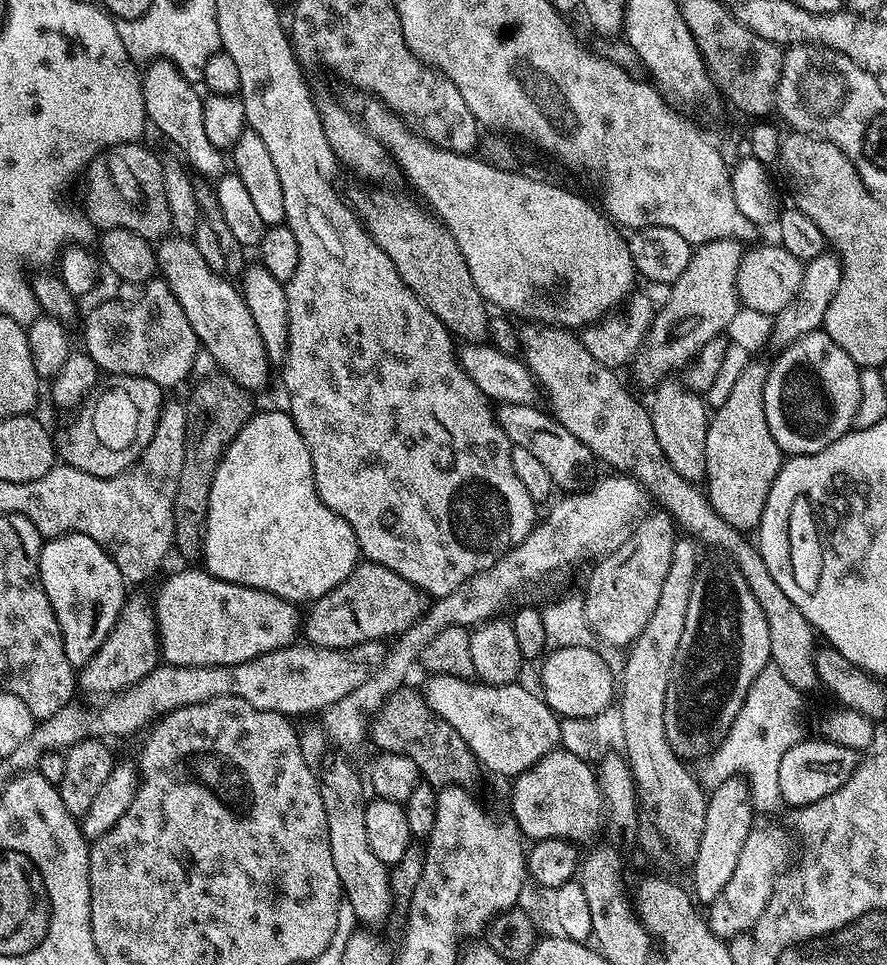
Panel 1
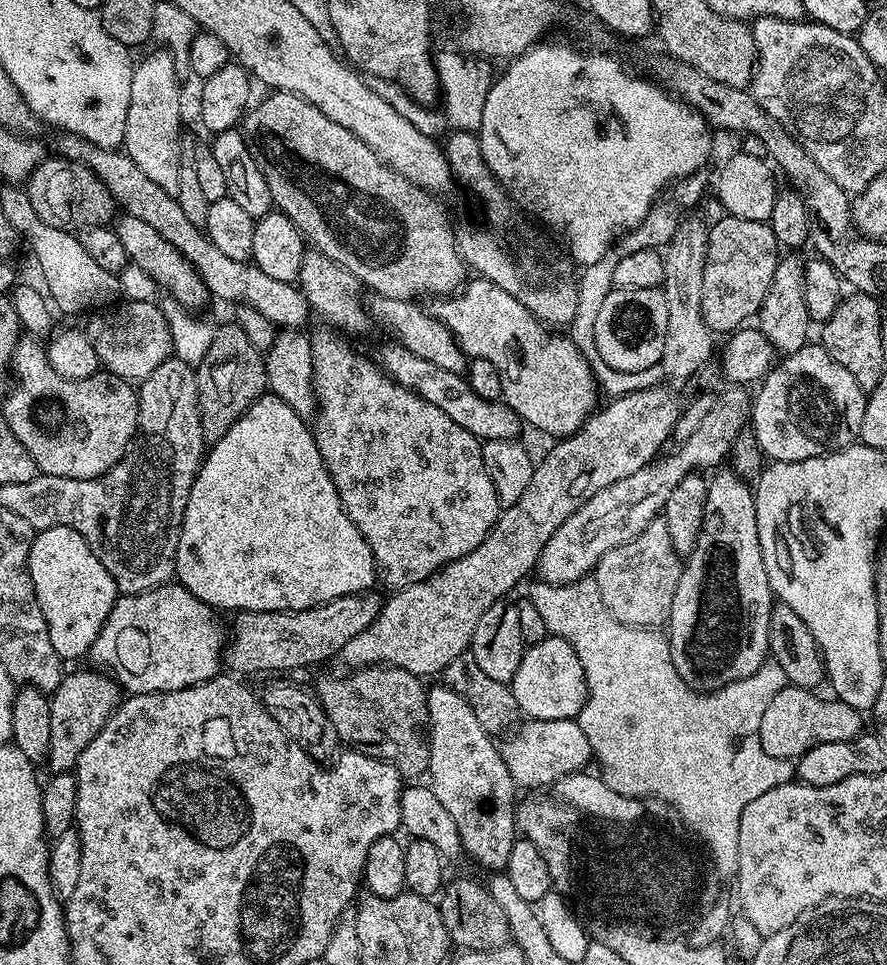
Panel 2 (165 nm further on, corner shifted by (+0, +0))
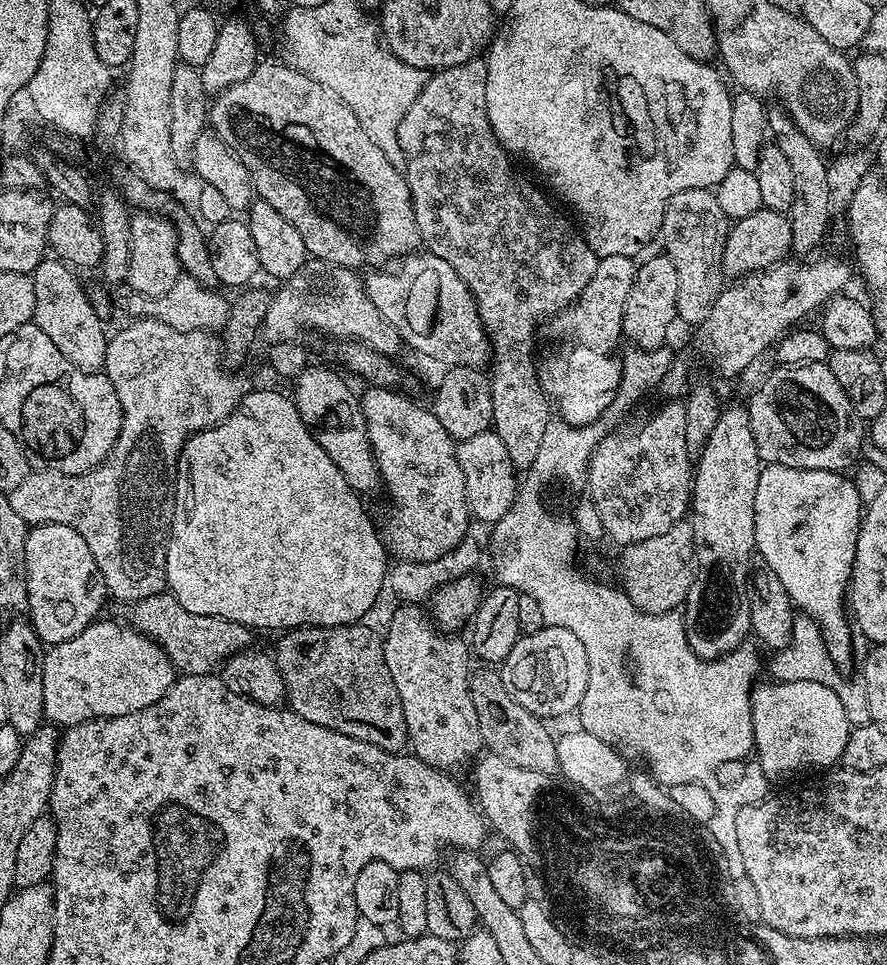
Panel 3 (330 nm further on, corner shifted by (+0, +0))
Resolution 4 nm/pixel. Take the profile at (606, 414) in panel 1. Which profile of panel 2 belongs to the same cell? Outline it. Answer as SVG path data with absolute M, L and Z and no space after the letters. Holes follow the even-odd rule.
M472 278L465 283L464 287L459 292L437 299L433 308L430 308L431 315L439 318L447 328L452 331L456 343L463 350L465 357L471 358L486 358L486 362L491 362L498 369L498 378L502 378L502 400L507 404L510 410L514 410L514 414L520 417L525 425L528 424L532 428L537 428L540 432L545 432L551 438L563 438L573 436L576 431L585 424L592 415L597 411L598 403L596 404L596 384L598 388L598 376L591 364L588 362L588 357L584 356L578 350L578 346L567 335L557 334L549 325L543 324L537 316L530 314L530 310L526 310L526 306L522 306L522 302L518 302L518 298L514 298L514 294L506 294L506 290L502 290L502 286L494 286L494 282L483 278Z

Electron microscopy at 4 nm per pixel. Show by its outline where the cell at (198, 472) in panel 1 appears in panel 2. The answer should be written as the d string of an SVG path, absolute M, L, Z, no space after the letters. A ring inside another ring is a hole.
M235 322L224 324L213 331L210 350L206 350L206 358L195 365L194 371L202 434L208 442L222 439L226 430L230 430L230 426L234 426L234 422L246 414L250 405L268 392L264 356Z

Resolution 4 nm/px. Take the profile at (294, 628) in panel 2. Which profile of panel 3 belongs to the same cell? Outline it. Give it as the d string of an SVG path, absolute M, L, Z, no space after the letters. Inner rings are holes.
M167 590L145 600L137 600L131 608L132 613L126 616L127 623L142 635L149 636L168 655L177 673L186 676L207 676L236 652L253 647L253 629L226 618L190 614L186 606L182 606L182 602L178 602L178 598Z

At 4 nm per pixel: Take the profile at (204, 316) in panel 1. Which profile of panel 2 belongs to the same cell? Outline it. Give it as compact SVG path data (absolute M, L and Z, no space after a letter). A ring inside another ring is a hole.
M120 214L115 217L114 227L122 246L126 249L129 261L137 264L146 274L154 278L156 284L167 288L168 294L180 304L192 310L198 310L204 305L206 298L209 299L208 287L201 280L193 266L190 265L182 253L162 238L162 234L153 230L147 222L141 222L139 218L127 214Z

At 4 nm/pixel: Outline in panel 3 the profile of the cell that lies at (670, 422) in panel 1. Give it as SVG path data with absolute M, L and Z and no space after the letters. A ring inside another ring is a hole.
M691 188L674 194L663 212L663 225L660 227L660 242L664 244L664 254L670 258L677 271L676 315L683 322L699 326L709 317L714 302L724 286L722 252L728 237L730 221L719 206L715 193L711 189Z

